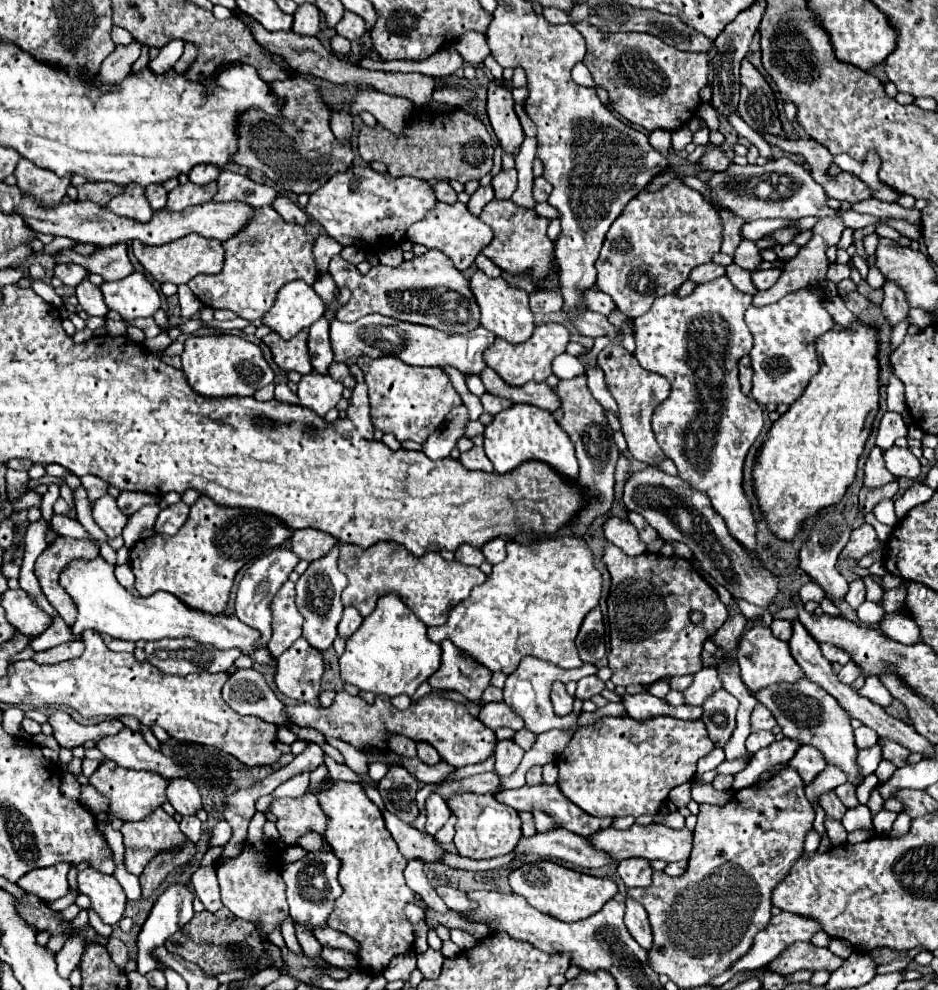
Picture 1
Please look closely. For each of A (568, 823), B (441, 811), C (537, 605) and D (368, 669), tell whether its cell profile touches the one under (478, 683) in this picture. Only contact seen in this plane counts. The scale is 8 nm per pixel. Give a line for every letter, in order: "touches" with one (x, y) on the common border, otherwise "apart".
A: apart
B: apart
C: touches (465, 655)
D: touches (440, 662)

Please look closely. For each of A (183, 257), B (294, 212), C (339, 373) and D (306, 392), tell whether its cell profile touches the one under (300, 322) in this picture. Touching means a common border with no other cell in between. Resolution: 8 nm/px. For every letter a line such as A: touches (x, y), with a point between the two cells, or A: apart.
A: apart
B: apart
C: apart
D: apart

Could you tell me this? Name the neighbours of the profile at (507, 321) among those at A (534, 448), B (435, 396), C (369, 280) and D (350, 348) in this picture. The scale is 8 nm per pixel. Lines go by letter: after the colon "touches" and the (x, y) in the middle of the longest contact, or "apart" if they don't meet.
A: apart
B: apart
C: touches (476, 301)
D: touches (489, 330)

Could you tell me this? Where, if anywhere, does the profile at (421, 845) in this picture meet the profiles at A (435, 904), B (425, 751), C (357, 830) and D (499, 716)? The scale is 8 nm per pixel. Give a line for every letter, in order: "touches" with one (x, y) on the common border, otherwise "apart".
A: touches (418, 857)
B: apart
C: touches (392, 837)
D: apart

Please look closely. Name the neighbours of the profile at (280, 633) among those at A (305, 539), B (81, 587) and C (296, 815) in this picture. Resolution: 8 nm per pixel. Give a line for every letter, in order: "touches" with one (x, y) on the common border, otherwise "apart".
A: apart
B: touches (269, 653)
C: apart

